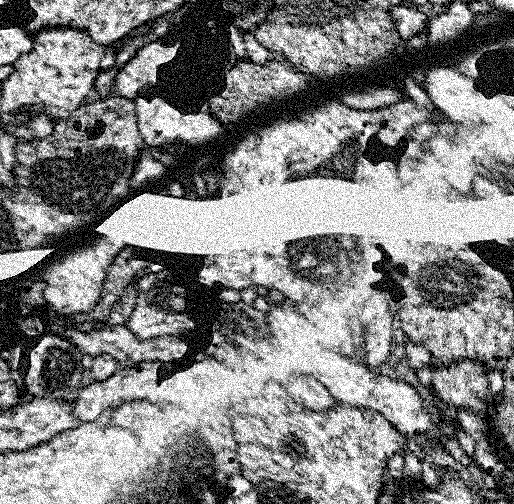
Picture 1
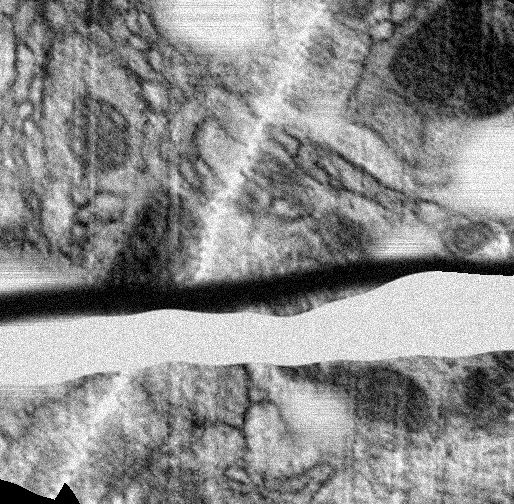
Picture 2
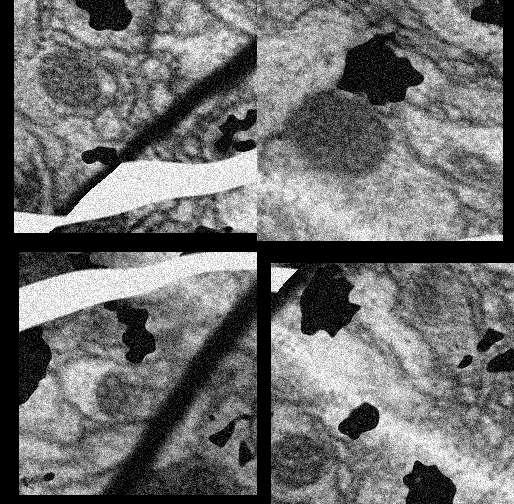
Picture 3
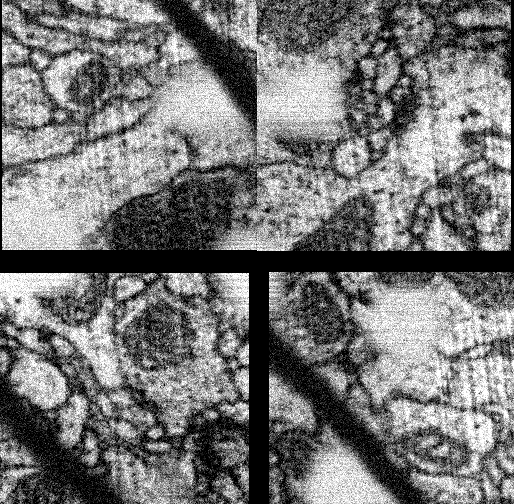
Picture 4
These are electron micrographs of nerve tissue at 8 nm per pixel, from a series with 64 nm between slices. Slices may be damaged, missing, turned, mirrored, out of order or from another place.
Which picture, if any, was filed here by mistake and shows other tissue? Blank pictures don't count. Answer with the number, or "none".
none

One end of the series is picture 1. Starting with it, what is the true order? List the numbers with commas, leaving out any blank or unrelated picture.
1, 2, 4, 3

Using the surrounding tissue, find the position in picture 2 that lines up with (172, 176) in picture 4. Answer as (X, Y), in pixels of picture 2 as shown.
(435, 114)

